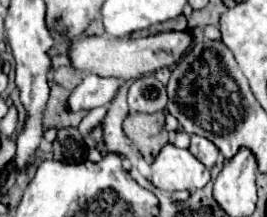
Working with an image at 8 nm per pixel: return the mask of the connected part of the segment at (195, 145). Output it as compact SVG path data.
M190 135L192 143L190 143L190 153L200 159L208 169L212 169L218 161L220 161L220 151L218 147L208 141L206 137L200 137L200 135Z

